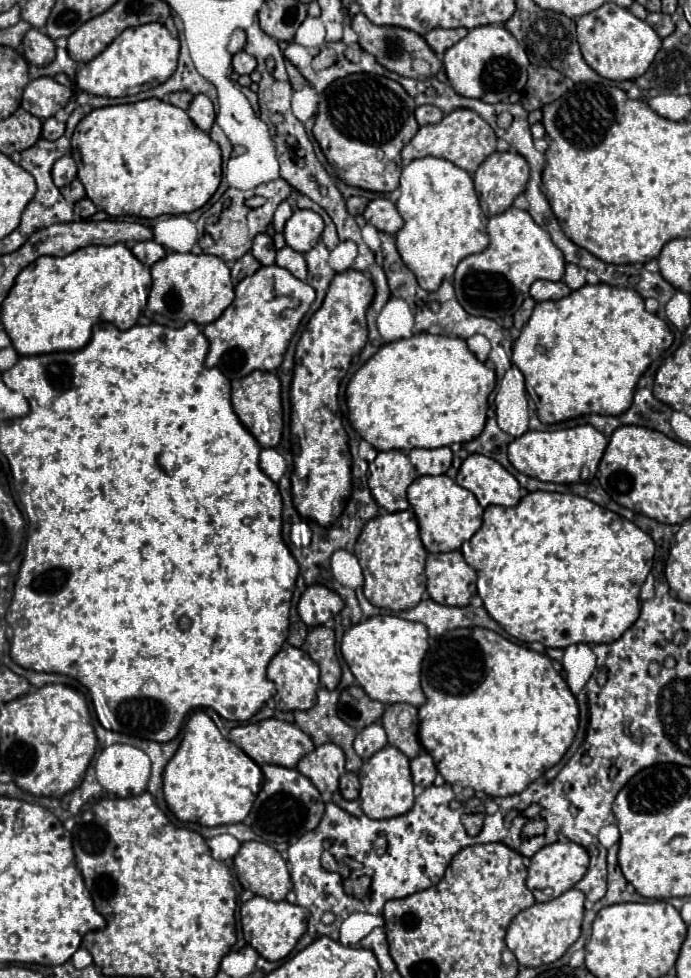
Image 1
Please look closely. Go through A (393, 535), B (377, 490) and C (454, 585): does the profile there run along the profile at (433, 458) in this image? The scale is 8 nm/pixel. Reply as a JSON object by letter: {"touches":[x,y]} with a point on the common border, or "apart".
{"A":"apart","B":{"touches":[412,464]},"C":"apart"}

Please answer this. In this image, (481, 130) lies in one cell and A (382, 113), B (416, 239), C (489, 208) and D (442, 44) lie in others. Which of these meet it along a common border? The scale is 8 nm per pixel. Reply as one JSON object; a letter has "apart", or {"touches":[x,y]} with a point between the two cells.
{"A":{"touches":[406,144]},"B":{"touches":[442,158]},"C":{"touches":[482,162]},"D":"apart"}

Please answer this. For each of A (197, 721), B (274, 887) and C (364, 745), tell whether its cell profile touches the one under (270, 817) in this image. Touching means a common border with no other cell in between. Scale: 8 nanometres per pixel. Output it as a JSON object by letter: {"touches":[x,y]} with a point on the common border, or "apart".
{"A":{"touches":[258,791]},"B":{"touches":[265,842]},"C":"apart"}

